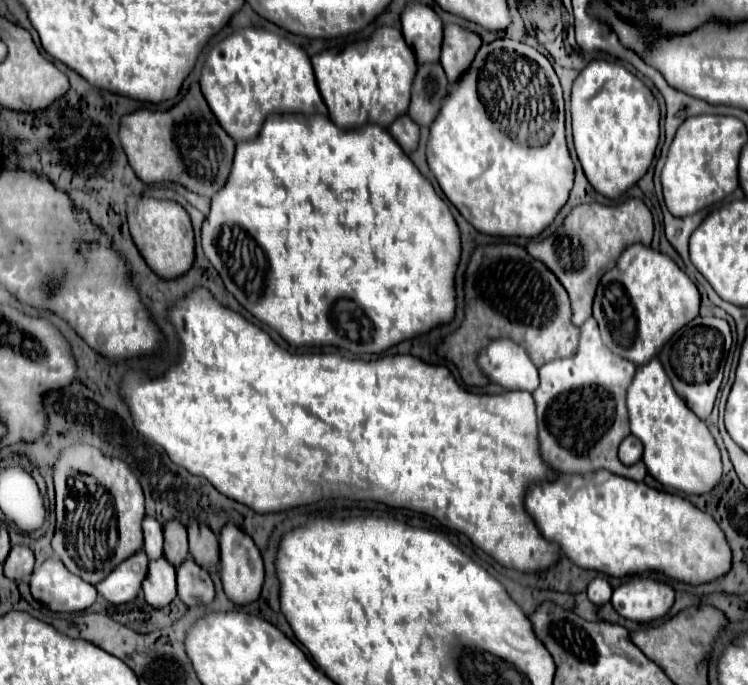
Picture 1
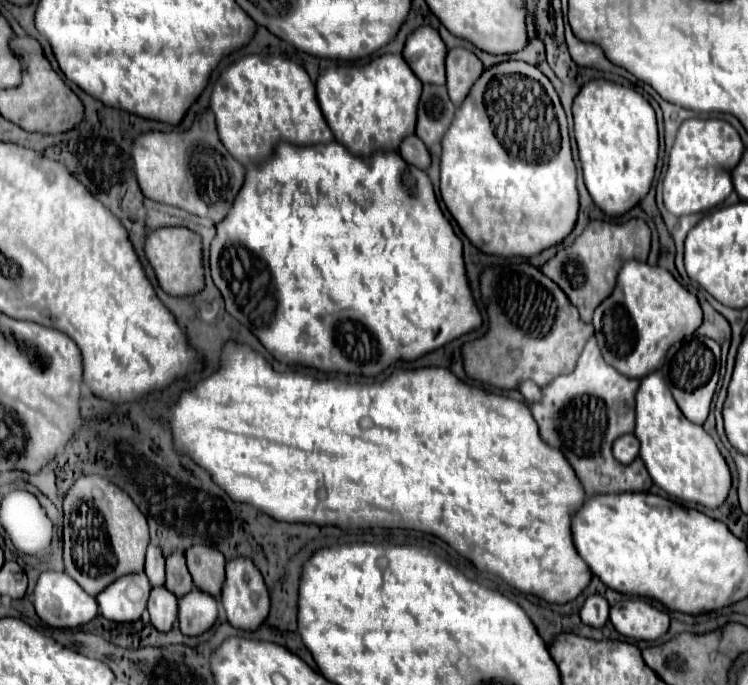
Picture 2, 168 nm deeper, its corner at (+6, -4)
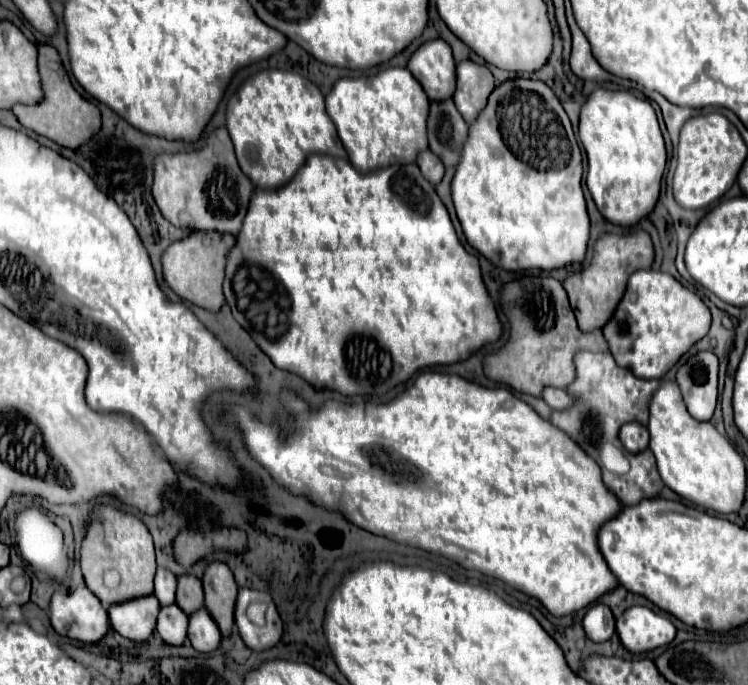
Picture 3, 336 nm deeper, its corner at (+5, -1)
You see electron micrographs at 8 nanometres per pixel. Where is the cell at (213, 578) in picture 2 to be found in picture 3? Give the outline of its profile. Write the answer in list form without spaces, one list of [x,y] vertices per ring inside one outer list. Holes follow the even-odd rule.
[[[209,561],[203,573],[205,609],[211,613],[223,635],[233,627],[233,607],[237,597],[237,583],[231,569],[223,561]]]

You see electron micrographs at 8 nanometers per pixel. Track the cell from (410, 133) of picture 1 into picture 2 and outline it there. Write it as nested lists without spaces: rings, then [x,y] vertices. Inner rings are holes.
[[[406,136],[402,140],[402,144],[400,144],[400,156],[408,164],[412,164],[412,166],[416,166],[420,170],[428,170],[430,168],[430,164],[428,164],[430,152],[426,150],[424,142],[418,136]]]

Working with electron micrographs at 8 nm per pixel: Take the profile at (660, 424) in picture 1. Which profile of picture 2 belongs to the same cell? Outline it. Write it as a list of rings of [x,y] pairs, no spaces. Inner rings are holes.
[[[658,372],[640,380],[636,394],[636,438],[640,440],[640,458],[644,460],[654,484],[658,484],[670,496],[684,502],[696,502],[706,508],[718,508],[728,498],[732,488],[730,468],[720,454],[714,438],[698,424],[692,424],[682,416],[674,404],[666,382]]]

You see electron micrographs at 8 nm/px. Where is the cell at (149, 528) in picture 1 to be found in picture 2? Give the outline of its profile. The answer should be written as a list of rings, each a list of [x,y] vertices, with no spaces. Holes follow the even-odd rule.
[[[148,546],[148,552],[146,552],[146,568],[144,568],[148,580],[152,586],[164,586],[164,580],[166,580],[166,574],[164,574],[164,556],[160,552],[160,548],[156,546]]]

